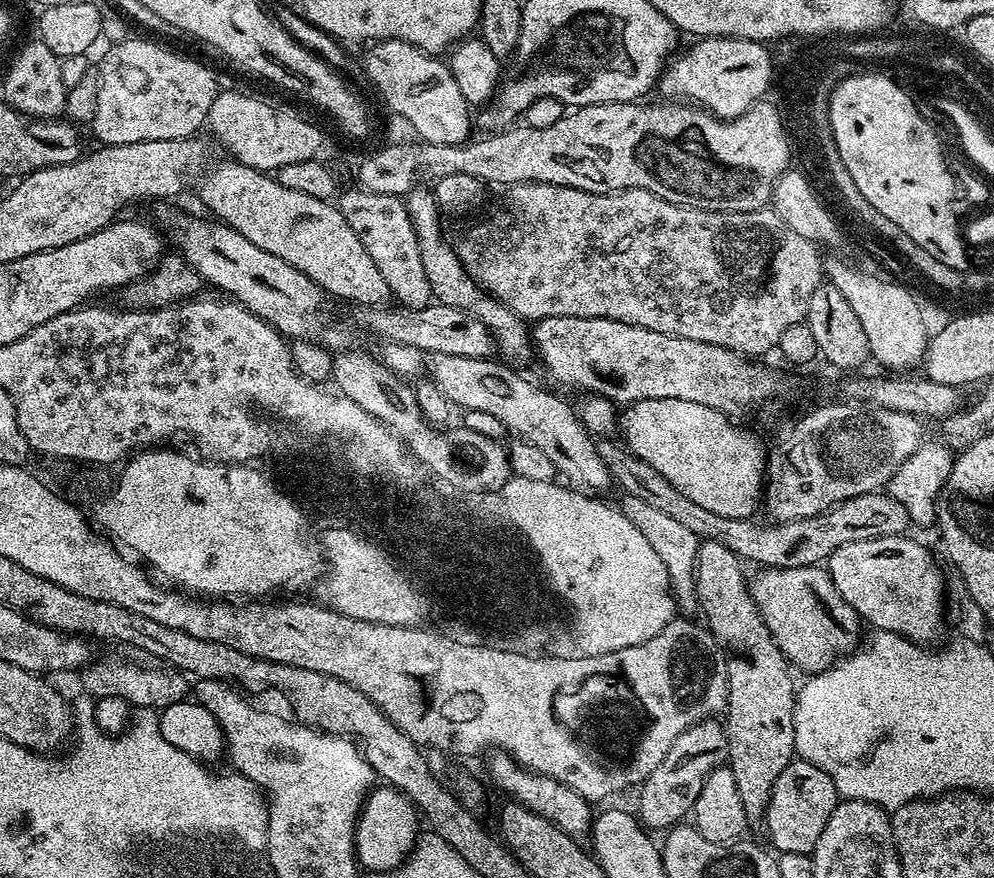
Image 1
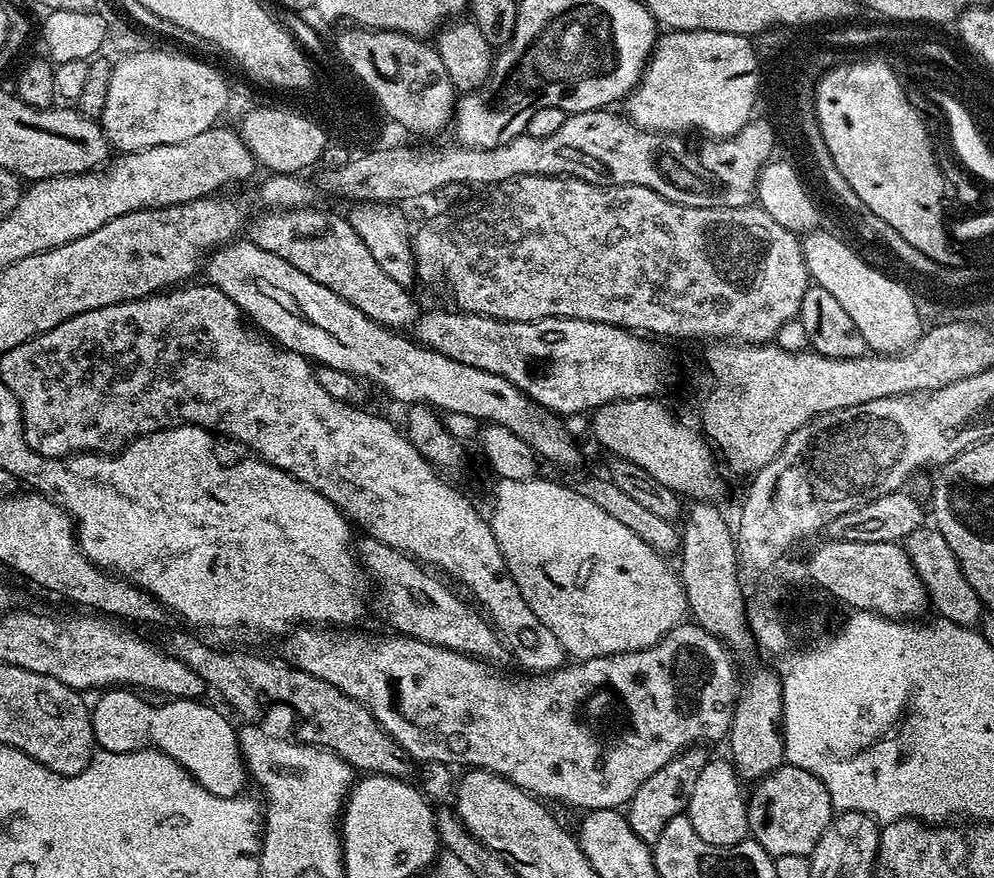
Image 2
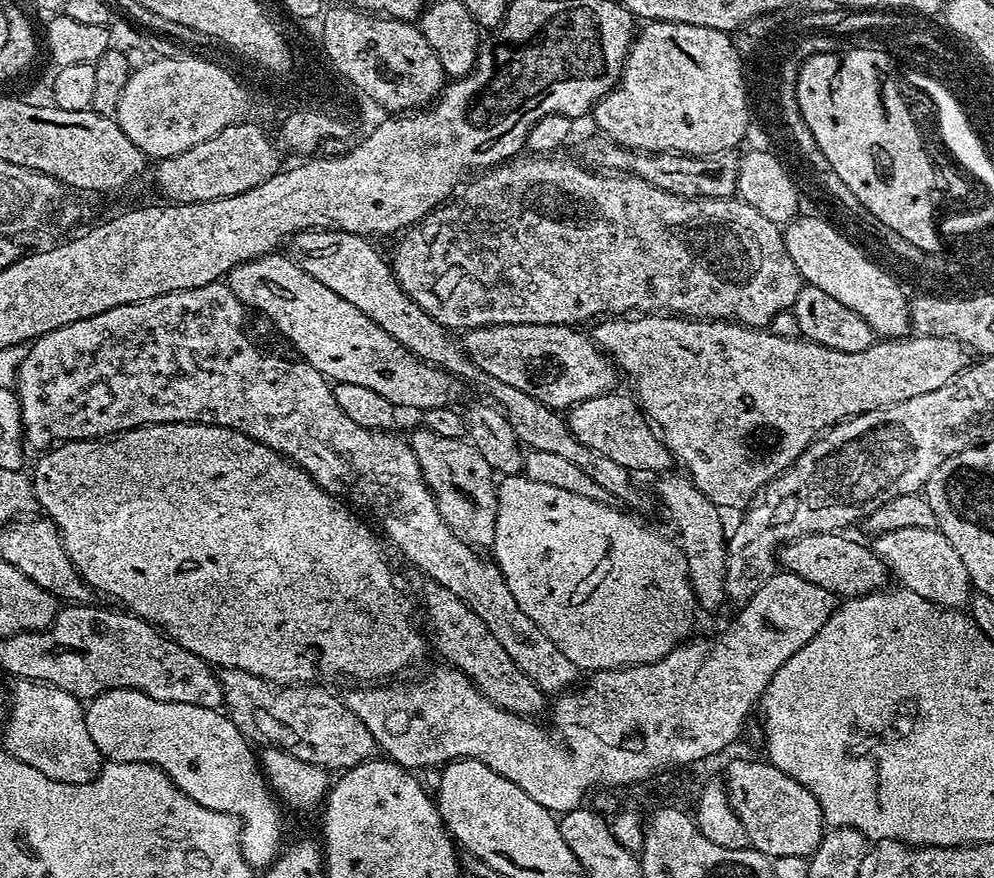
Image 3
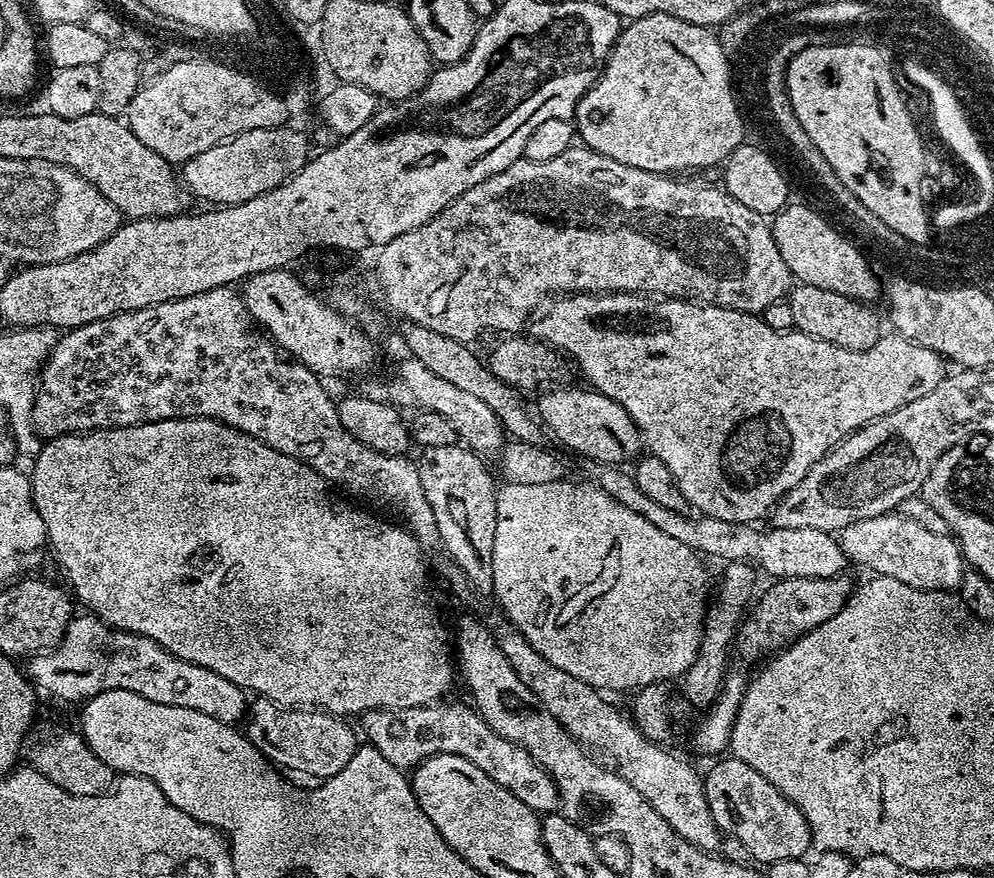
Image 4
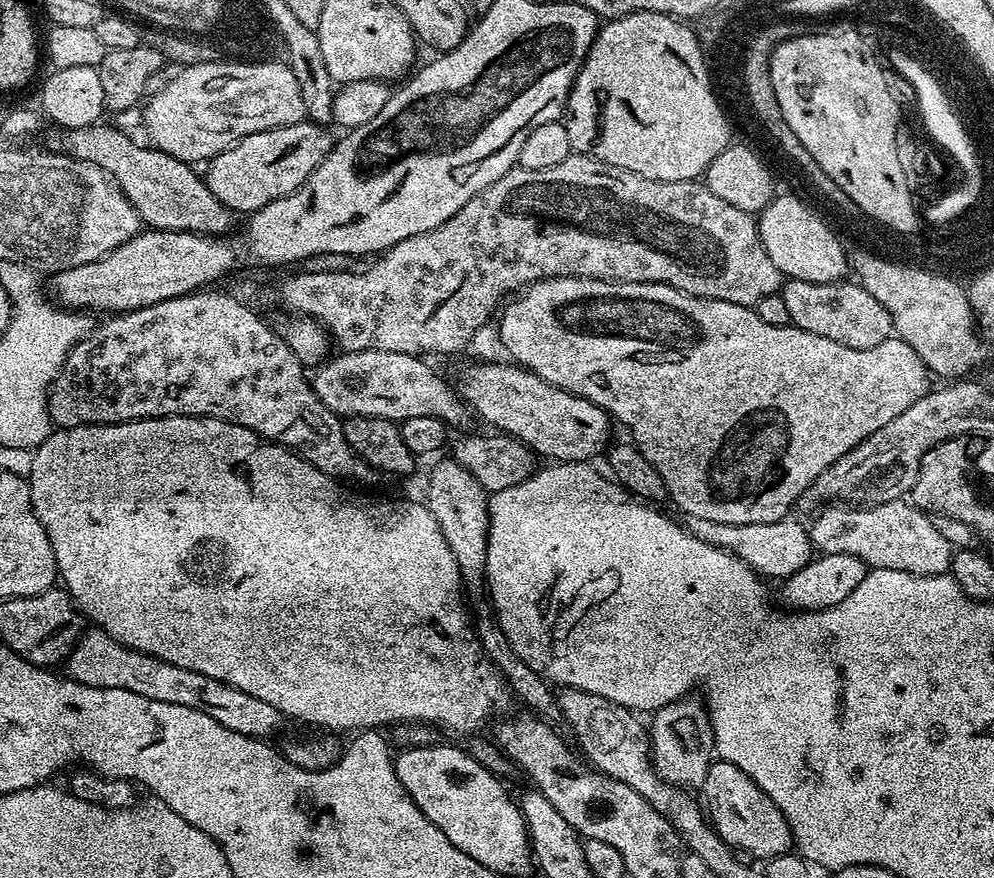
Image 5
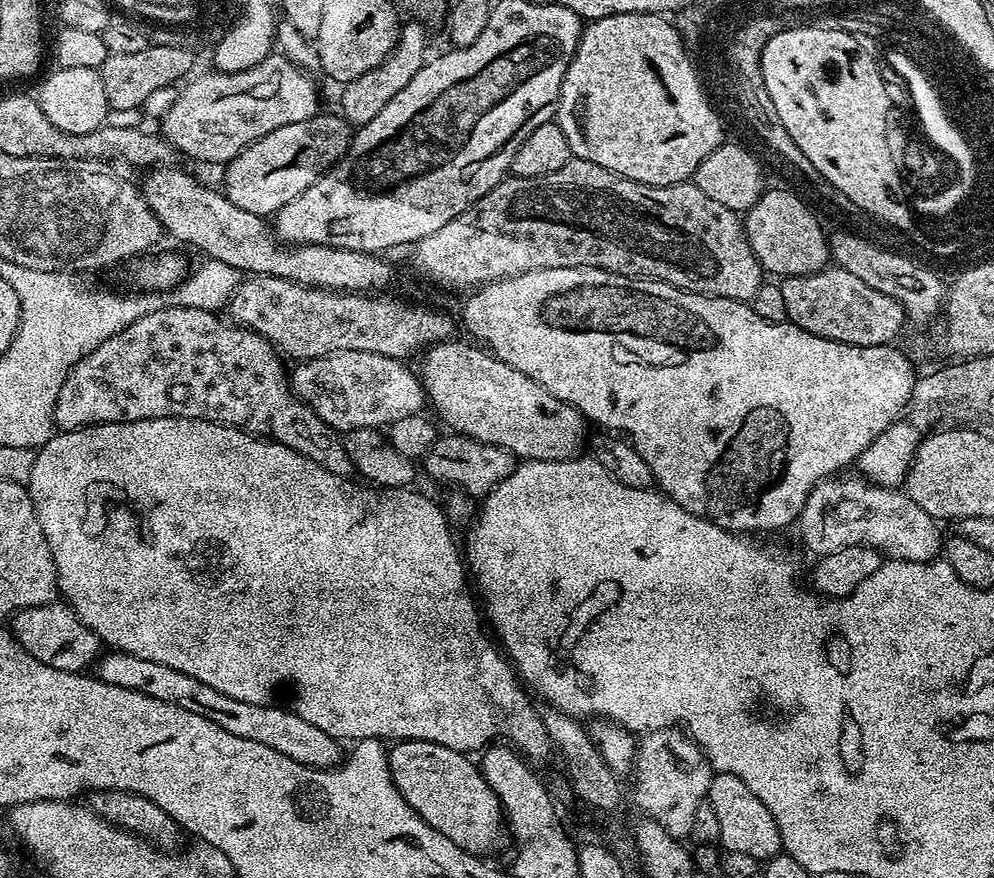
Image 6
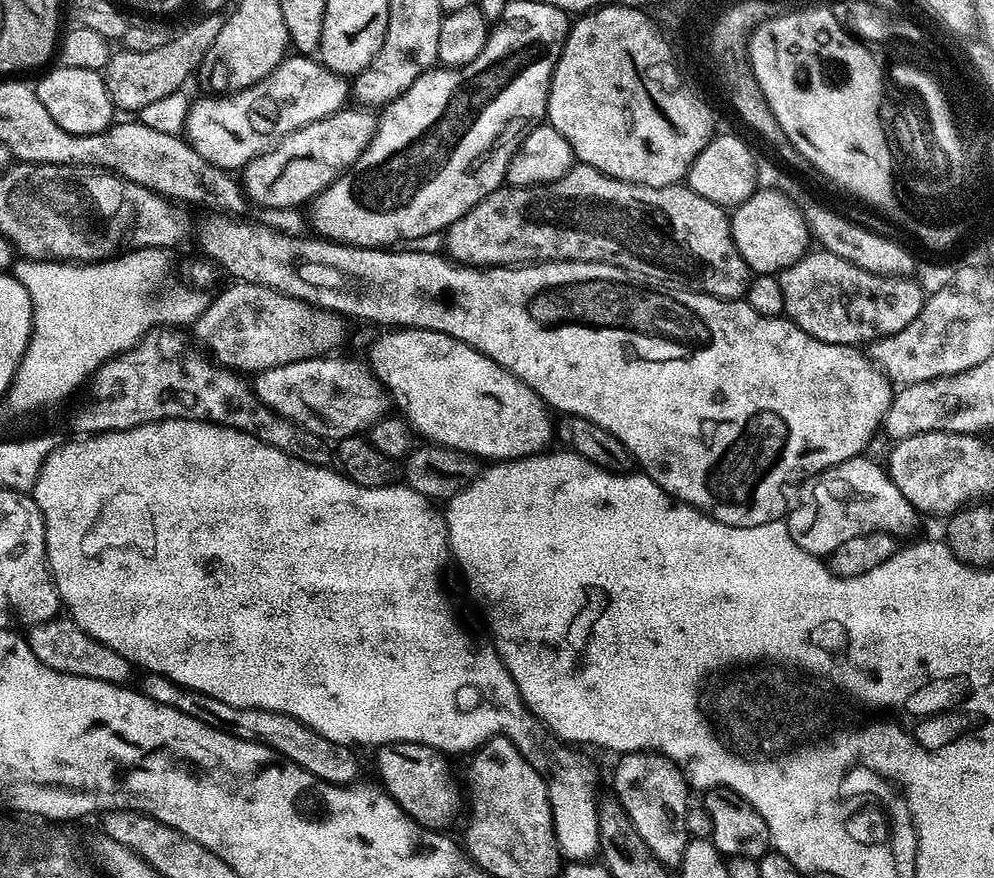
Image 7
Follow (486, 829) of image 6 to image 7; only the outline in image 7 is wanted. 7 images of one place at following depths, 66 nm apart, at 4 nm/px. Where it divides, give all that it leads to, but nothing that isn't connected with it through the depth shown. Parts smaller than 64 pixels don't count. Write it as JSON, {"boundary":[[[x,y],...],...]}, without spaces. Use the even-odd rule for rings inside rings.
{"boundary":[[[398,742],[381,744],[375,749],[379,783],[414,818],[421,828],[448,830],[456,820],[456,776],[448,765],[449,757],[425,744]]]}

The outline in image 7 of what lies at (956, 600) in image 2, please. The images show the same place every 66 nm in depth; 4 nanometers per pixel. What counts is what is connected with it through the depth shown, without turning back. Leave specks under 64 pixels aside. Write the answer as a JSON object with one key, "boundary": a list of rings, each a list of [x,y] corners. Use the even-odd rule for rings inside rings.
{"boundary":[[[861,454],[819,472],[807,485],[808,492],[794,500],[786,523],[790,538],[794,538],[802,550],[828,558],[834,550],[838,550],[838,546],[842,546],[842,542],[846,542],[846,538],[854,538],[858,534],[888,532],[903,538],[915,530],[918,519],[916,508],[902,498],[902,490],[894,486],[887,471],[866,457]]]}

